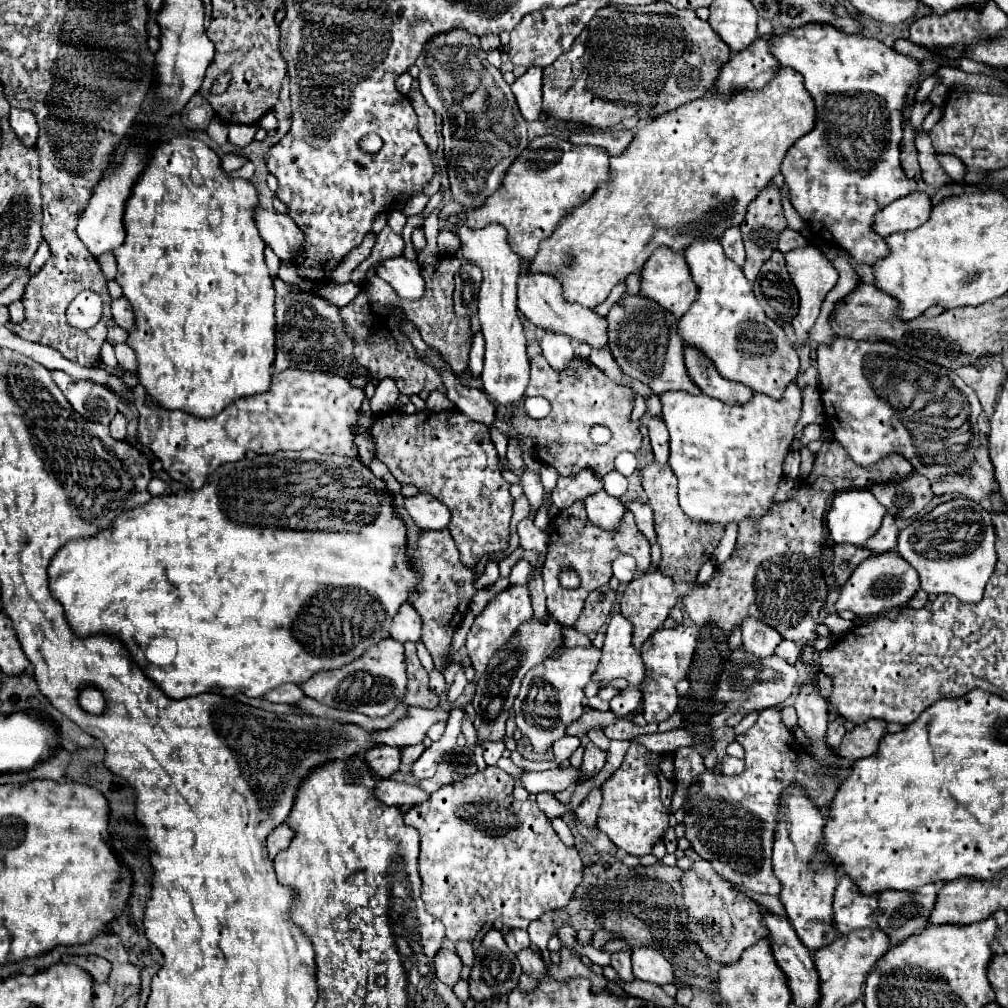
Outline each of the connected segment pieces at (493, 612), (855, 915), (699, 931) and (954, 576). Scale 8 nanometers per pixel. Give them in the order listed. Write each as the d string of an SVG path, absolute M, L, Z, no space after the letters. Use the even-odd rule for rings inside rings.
M509 585L503 593L499 593L495 599L491 599L487 603L483 613L479 617L475 617L471 631L467 635L467 643L465 643L471 667L475 669L475 679L479 679L481 673L485 673L487 663L493 657L493 653L497 653L497 649L503 649L505 641L509 641L509 637L513 637L513 633L517 633L517 629L525 621L531 621L531 617L533 617L531 595L525 585Z
M843 875L839 885L837 885L835 901L833 901L837 929L843 935L847 935L851 931L857 931L857 929L865 929L865 927L883 929L889 935L889 939L893 941L893 945L897 945L899 941L905 941L913 933L917 933L919 929L927 927L929 915L931 915L931 911L935 907L937 893L939 893L941 885L943 883L925 885L925 887L921 887L921 893L915 893L915 891L885 891L885 893L865 895L865 893L861 893L857 889L857 885L853 885L851 877ZM871 903L875 903L875 907L871 907Z
M705 859L695 861L695 865L689 871L685 871L681 885L683 885L683 897L685 897L683 907L687 915L695 919L689 931L693 931L697 945L713 961L725 963L725 965L735 963L747 947L755 945L761 937L767 937L769 931L761 921L761 917L765 917L763 907L751 897L747 897L745 893L735 891L729 881L725 881L719 873L715 873L709 861Z
M959 497L941 503L933 511L915 519L899 533L897 551L921 577L921 589L927 593L955 595L963 603L977 603L997 565L997 533L991 513L977 501Z

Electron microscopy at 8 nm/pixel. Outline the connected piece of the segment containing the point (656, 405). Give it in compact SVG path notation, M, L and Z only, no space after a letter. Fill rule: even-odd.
M651 393L647 399L645 399L645 411L647 415L651 417L661 417L661 397L657 393Z

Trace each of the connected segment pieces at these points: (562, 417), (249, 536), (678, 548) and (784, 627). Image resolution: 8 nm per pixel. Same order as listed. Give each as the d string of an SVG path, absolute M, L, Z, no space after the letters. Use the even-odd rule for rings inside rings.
M543 355L531 361L531 381L525 391L527 397L541 395L549 399L551 413L545 419L531 419L523 403L513 409L513 427L519 437L535 439L535 457L543 465L553 465L561 475L577 475L581 469L591 467L599 477L613 471L613 461L621 451L637 453L641 447L639 423L631 421L633 391L611 381L599 367L589 361L573 359L567 369L553 371ZM591 425L605 425L613 437L607 445L595 445L589 439Z
M313 449L305 451L277 451L273 455L257 455L255 459L241 459L229 465L221 465L215 473L209 475L207 483L193 491L185 489L171 495L153 497L147 505L129 509L119 515L111 529L101 531L89 539L69 541L49 565L49 587L57 601L65 607L69 625L79 635L107 633L121 637L127 645L135 639L135 643L145 651L155 637L169 637L177 641L177 657L171 665L159 667L145 659L145 655L133 655L139 667L163 689L165 695L173 699L193 697L199 693L221 693L225 697L233 697L237 693L245 693L247 697L263 697L269 689L277 689L283 683L303 685L313 677L313 673L339 669L353 663L369 645L379 645L381 641L391 637L393 617L401 609L403 603L409 601L413 589L417 587L417 571L413 569L411 559L407 557L407 527L401 517L397 517L391 501L377 501L377 517L369 521L369 525L361 525L361 529L293 529L293 525L309 525L321 509L329 509L329 505L349 505L349 501L365 501L371 493L365 493L365 485L381 497L387 493L385 481L377 479L367 465L361 463L359 457L337 457L337 455L321 455Z
M657 463L647 465L645 469L641 469L641 483L655 515L655 533L657 533L657 541L663 553L659 571L665 577L673 579L675 583L695 581L701 565L711 559L711 551L715 551L725 529L715 523L711 525L711 523L689 521L689 517L681 513L681 507L677 501L677 477L669 469L669 465L657 465Z
M825 441L821 451L815 457L815 465L813 465L811 475L803 481L799 493L793 499L773 505L771 511L759 523L743 521L739 525L739 537L737 537L733 555L725 563L715 567L715 573L709 579L707 587L683 597L683 607L685 607L687 615L693 619L693 623L697 627L715 625L727 637L731 637L733 629L741 627L741 621L745 621L745 617L753 617L753 619L763 621L765 625L777 629L783 639L803 643L801 659L805 661L807 667L813 669L813 679L815 679L815 685L819 689L819 695L823 697L823 701L829 703L829 693L833 691L833 681L815 663L815 653L817 653L815 639L819 637L817 625L821 623L819 611L823 609L825 599L827 599L827 585L825 585L825 577L821 571L821 551L825 545L825 513L827 513L829 501L839 491L871 489L871 485L875 485L875 483L887 483L891 479L901 479L901 477L907 477L911 473L913 473L913 467L901 455L891 455L891 457L887 457L871 467L861 467L861 465L853 463L853 459L845 453L845 449L837 441Z

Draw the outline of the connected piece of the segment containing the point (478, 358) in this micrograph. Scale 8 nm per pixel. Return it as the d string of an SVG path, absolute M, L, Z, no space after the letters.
M478 332L473 337L471 355L469 355L469 371L473 375L481 375L481 371L483 371L483 359L485 359L485 337L483 337L483 333Z

